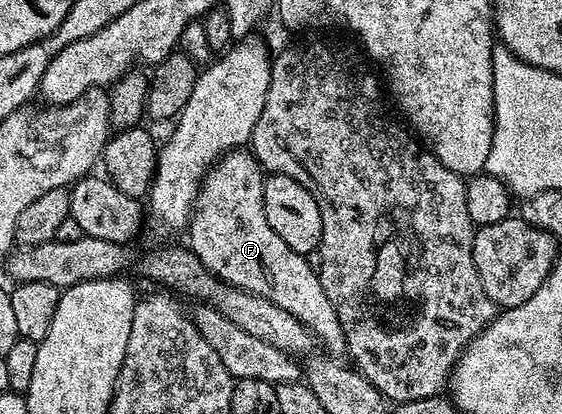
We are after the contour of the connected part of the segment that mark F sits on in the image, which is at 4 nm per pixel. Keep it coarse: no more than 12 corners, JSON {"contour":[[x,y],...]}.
{"contour":[[229,150],[198,189],[189,249],[292,312],[330,356],[340,316],[264,216],[264,171]]}

